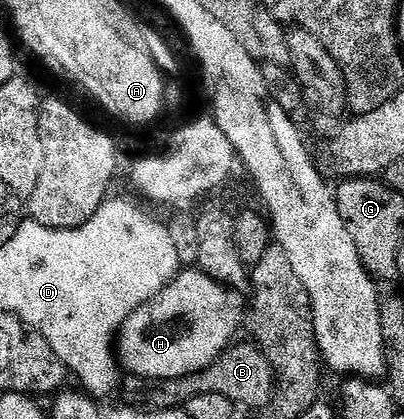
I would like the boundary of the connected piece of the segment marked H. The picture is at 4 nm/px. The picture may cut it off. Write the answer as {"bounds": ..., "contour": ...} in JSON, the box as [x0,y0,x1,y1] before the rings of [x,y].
{"bounds":[117,271,245,380],"contour":[[[180,271],[152,300],[129,314],[119,329],[117,356],[122,367],[146,380],[181,378],[205,370],[238,337],[239,323],[245,320],[245,300],[239,296],[238,291],[229,290],[204,272]]]}

